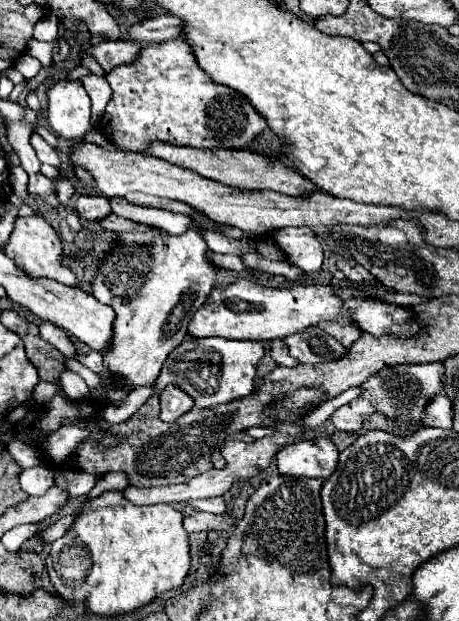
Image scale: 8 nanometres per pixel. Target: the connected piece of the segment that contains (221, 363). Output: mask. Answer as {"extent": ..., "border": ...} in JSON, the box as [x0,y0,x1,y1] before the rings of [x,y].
{"extent":[102,338,264,424],"border":[[[200,338],[196,342],[182,342],[166,360],[158,380],[150,388],[136,388],[124,400],[110,402],[102,412],[106,424],[120,424],[140,408],[150,396],[160,396],[168,384],[176,384],[184,390],[198,408],[216,408],[218,404],[228,404],[240,398],[246,398],[254,392],[254,374],[260,358],[264,356],[262,344],[252,340],[228,340],[228,338]]]}

